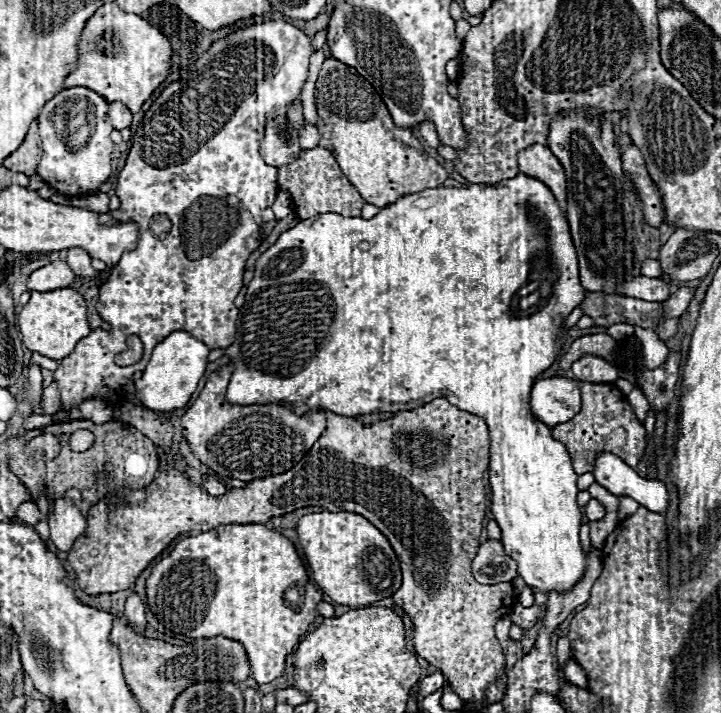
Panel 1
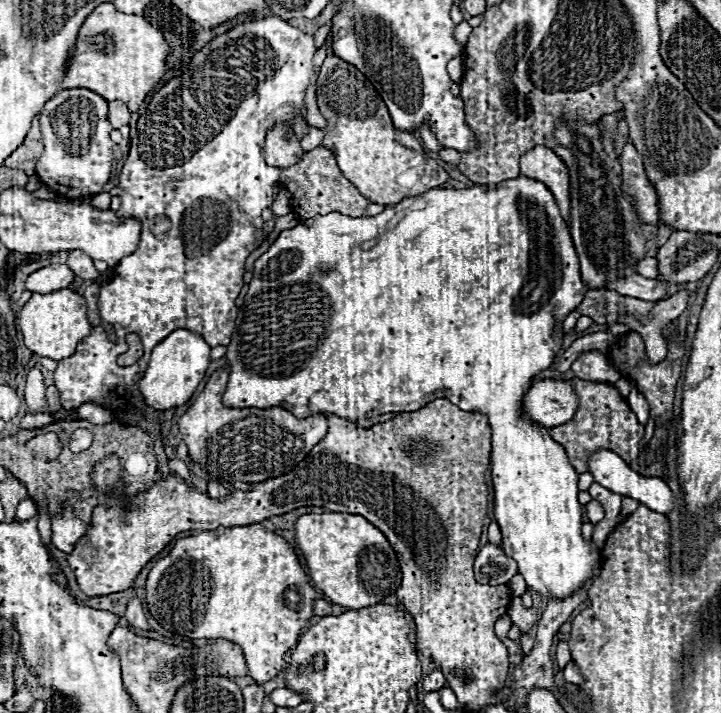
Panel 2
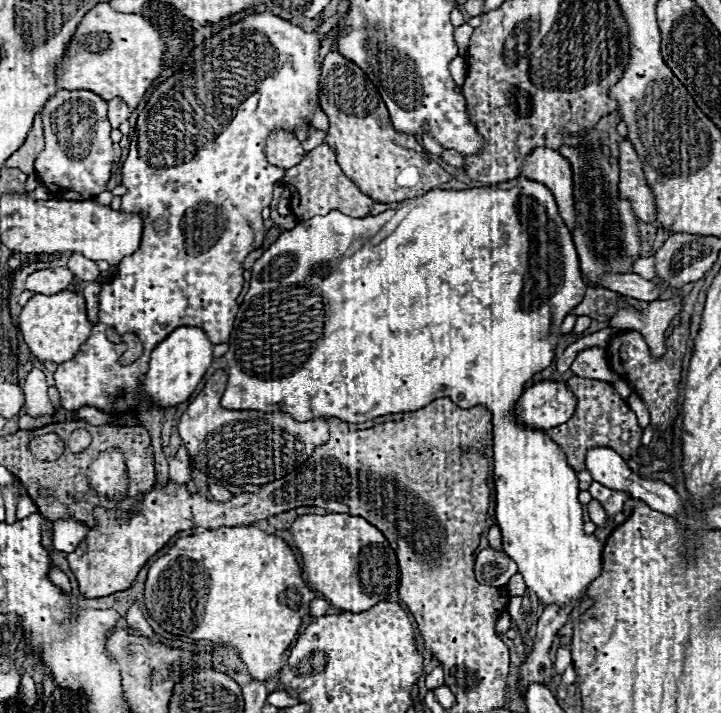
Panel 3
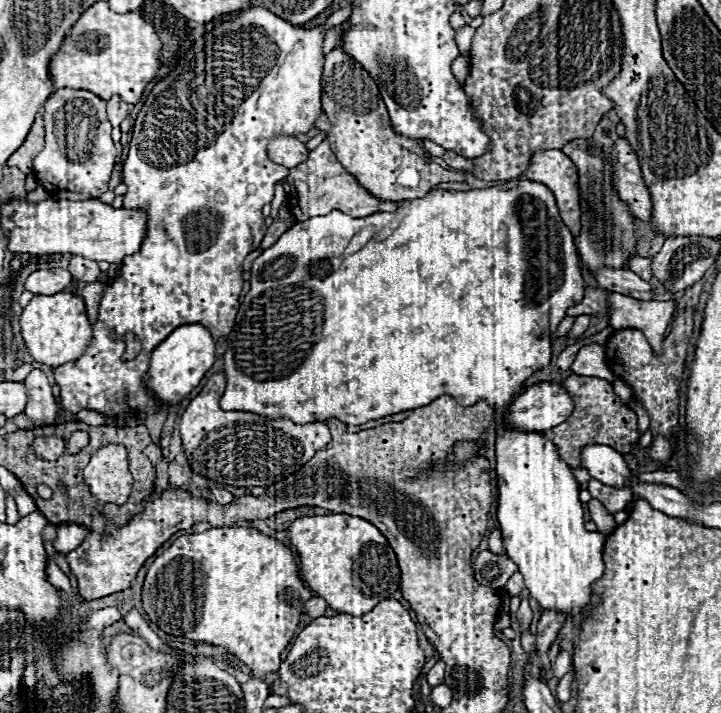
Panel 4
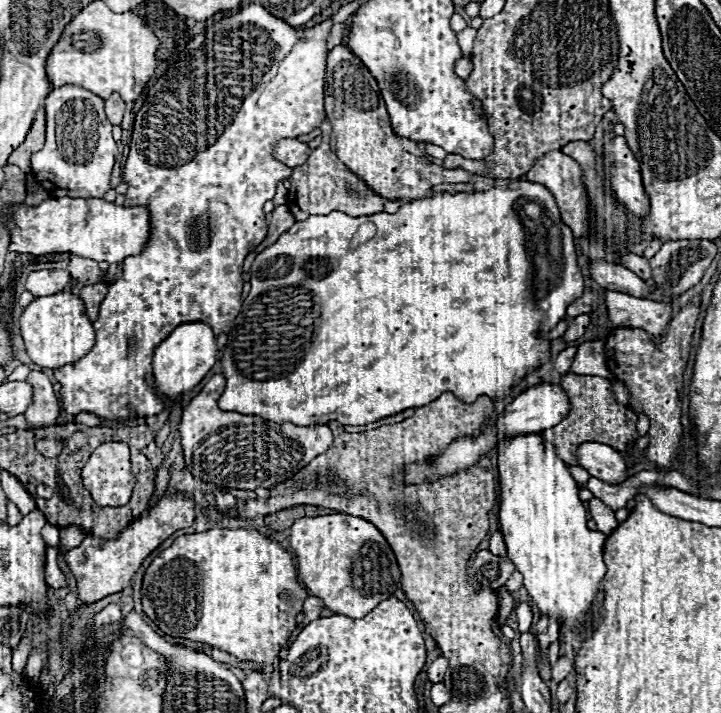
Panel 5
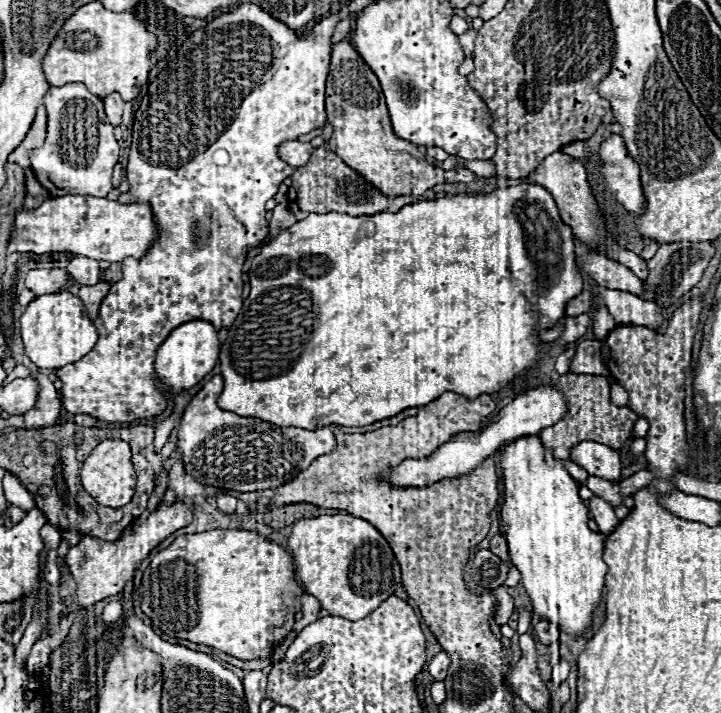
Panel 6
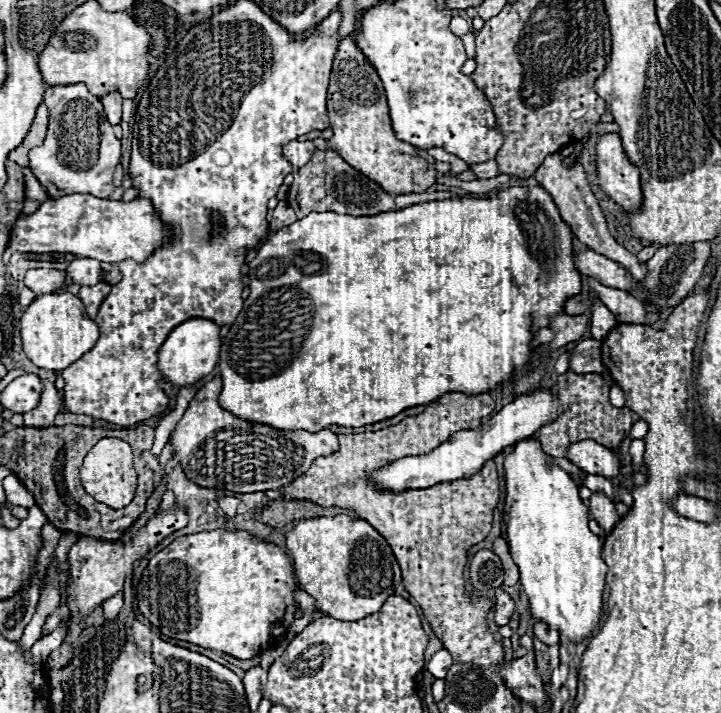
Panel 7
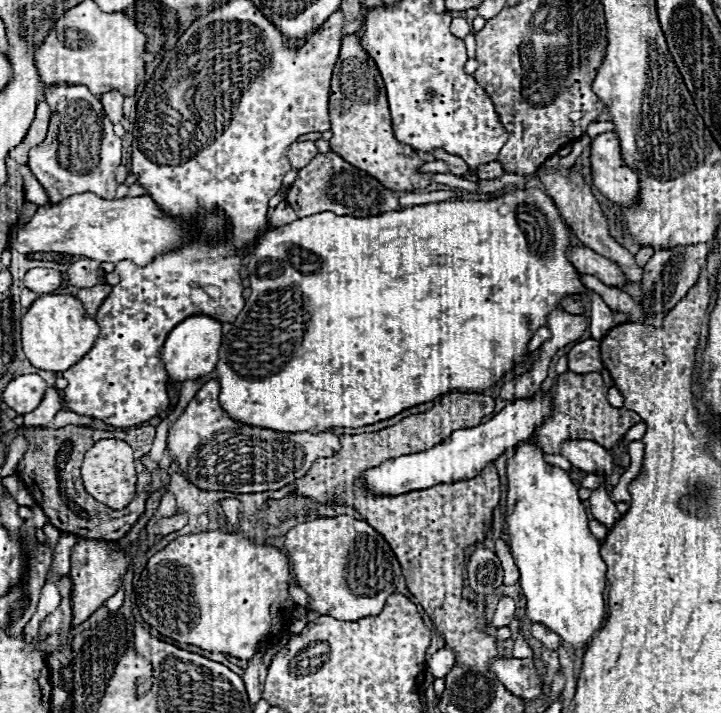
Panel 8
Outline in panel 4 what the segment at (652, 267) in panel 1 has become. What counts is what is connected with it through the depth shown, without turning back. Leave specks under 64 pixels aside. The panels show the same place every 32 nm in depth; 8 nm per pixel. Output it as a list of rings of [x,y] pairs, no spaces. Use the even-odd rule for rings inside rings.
[[[630,256],[628,260],[628,268],[636,274],[642,274],[644,280],[652,280],[652,268],[650,268],[650,258],[642,258],[642,256]]]

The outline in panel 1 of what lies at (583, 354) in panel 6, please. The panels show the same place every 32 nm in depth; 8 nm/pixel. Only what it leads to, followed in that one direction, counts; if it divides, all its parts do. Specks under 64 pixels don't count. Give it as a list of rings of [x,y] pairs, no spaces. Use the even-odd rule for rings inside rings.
[[[586,354],[580,360],[576,360],[572,364],[572,372],[578,380],[596,380],[596,384],[600,384],[600,380],[608,384],[620,378],[618,370],[612,364],[608,364],[602,356],[596,356],[596,354]]]

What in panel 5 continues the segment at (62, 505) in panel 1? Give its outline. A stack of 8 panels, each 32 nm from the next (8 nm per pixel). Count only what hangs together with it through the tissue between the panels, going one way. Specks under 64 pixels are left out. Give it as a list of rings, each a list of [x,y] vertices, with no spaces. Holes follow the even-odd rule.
[[[74,526],[60,528],[60,546],[66,550],[72,550],[84,540],[84,536],[86,536],[86,532],[82,532],[80,528],[74,528]]]

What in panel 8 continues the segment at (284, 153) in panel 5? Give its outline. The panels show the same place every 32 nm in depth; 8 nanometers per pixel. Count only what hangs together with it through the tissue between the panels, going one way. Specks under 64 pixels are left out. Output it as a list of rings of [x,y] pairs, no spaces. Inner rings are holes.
[[[306,140],[306,142],[294,142],[288,150],[288,160],[292,164],[292,168],[304,168],[304,164],[308,164],[312,160],[312,156],[318,154],[318,148],[314,146],[314,142]]]

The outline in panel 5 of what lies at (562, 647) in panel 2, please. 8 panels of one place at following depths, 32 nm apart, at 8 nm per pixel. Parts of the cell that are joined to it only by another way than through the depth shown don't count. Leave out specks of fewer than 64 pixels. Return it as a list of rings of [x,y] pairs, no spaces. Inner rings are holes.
[[[560,656],[558,658],[558,662],[554,664],[554,668],[552,668],[552,680],[558,684],[558,682],[562,682],[568,674],[570,674],[570,670],[572,670],[572,662],[568,660],[568,658],[564,658],[564,656]]]

